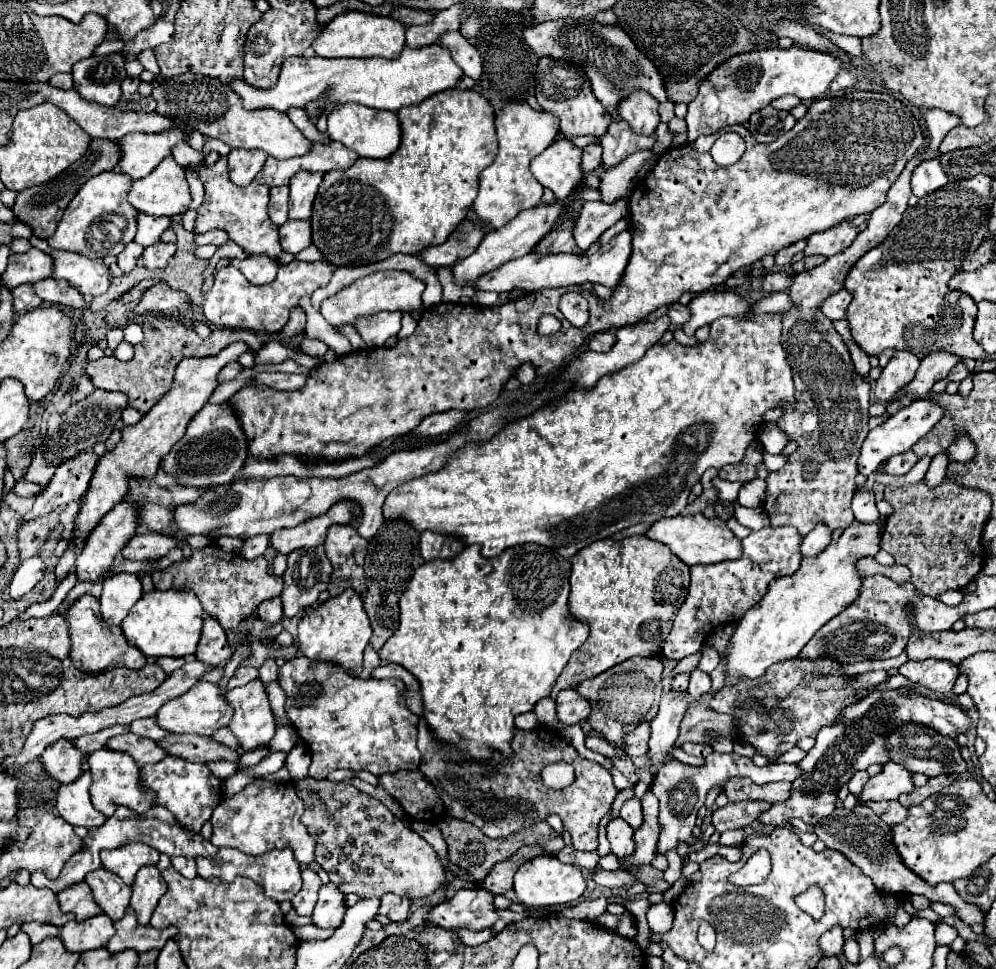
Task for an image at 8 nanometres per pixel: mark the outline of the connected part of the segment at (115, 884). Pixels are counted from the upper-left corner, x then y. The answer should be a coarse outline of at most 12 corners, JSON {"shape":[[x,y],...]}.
{"shape":[[104,868],[84,880],[112,920],[130,904],[130,886]]}

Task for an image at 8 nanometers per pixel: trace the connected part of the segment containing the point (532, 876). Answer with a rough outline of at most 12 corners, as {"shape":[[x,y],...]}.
{"shape":[[536,856],[514,874],[528,908],[576,902],[586,890],[580,868]]}

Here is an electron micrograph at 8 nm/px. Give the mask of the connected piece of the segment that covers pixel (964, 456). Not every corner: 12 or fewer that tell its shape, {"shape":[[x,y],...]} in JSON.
{"shape":[[964,434],[948,448],[956,462],[968,462],[976,454],[974,442]]}

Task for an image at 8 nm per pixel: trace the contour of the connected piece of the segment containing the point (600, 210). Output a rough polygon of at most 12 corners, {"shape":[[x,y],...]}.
{"shape":[[626,200],[584,202],[574,240],[588,250],[628,216]]}

